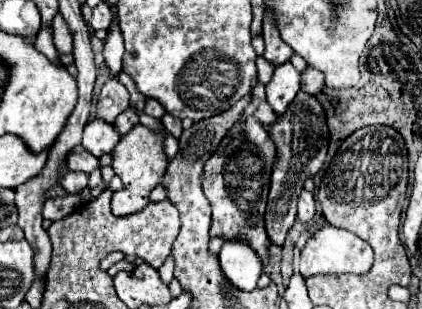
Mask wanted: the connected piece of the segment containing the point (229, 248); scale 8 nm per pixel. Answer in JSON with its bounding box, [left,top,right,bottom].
[219,238,263,290]

